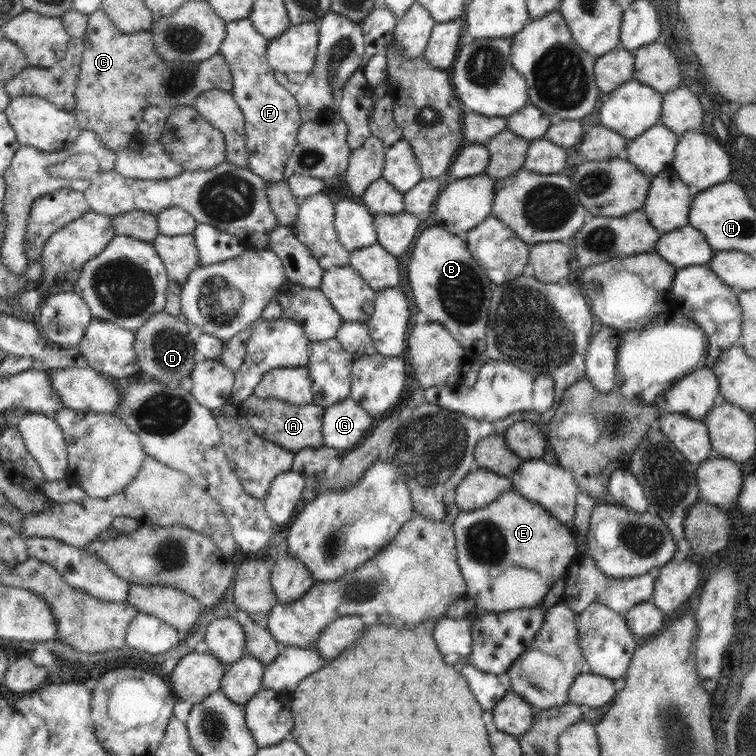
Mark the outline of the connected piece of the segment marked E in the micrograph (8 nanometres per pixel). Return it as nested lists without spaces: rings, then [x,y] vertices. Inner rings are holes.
[[[515,491],[502,492],[498,499],[484,508],[460,511],[453,520],[453,533],[456,539],[457,561],[466,581],[466,596],[472,598],[476,608],[496,613],[517,608],[538,606],[542,596],[496,596],[496,588],[490,582],[488,570],[502,560],[510,560],[520,568],[538,570],[542,582],[548,588],[565,575],[571,562],[578,558],[575,537],[569,528],[554,518],[540,504],[524,498]]]

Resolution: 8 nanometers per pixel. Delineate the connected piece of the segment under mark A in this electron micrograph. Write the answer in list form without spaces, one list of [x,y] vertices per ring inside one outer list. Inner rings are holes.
[[[252,394],[242,402],[242,405],[240,404],[240,408],[256,434],[270,439],[270,442],[282,448],[295,452],[302,448],[324,446],[322,420],[325,408],[322,406],[315,405],[313,402],[304,406],[294,406],[278,398],[258,398]]]

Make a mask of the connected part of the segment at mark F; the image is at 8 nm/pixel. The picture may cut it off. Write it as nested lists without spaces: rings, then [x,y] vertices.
[[[249,18],[230,21],[226,25],[226,38],[223,38],[219,53],[226,59],[230,73],[232,73],[232,96],[236,104],[244,113],[244,129],[246,129],[246,149],[248,149],[248,168],[258,174],[270,187],[272,181],[284,180],[284,168],[286,162],[296,144],[298,144],[298,132],[301,126],[299,106],[296,97],[286,90],[274,76],[275,70],[268,64],[266,58],[268,40],[262,36],[252,25]]]

